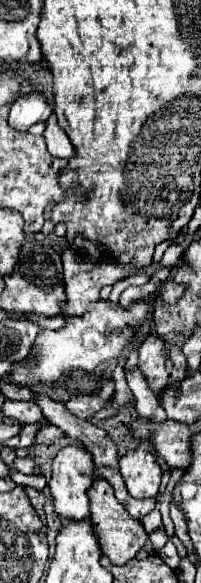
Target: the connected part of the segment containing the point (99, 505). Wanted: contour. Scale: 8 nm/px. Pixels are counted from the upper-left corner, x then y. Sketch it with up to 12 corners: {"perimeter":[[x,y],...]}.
{"perimeter":[[106,480],[88,488],[102,552],[124,566],[148,534]]}

